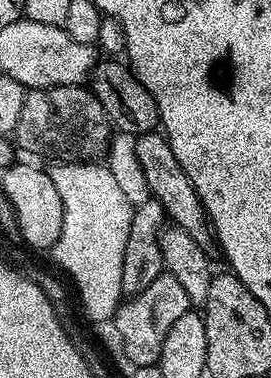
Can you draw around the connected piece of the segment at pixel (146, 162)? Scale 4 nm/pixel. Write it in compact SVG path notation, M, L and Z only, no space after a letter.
M162 132L141 133L135 138L137 143L137 159L141 162L141 171L145 171L145 183L149 183L152 198L161 205L166 213L166 220L176 229L187 233L195 243L206 251L216 248L217 242L207 220L207 212L181 163L177 163L177 155L173 155L173 147Z

